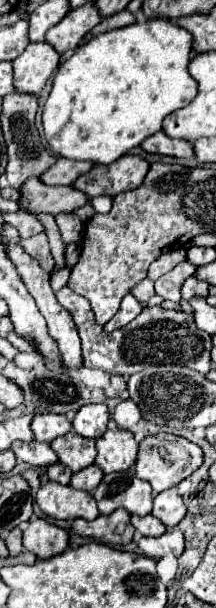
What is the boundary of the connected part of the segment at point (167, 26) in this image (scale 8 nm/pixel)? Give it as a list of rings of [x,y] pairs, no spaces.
[[[154,18],[132,26],[110,30],[80,44],[56,72],[50,96],[42,110],[44,136],[56,156],[70,160],[88,160],[94,164],[112,164],[142,140],[162,130],[162,120],[174,110],[184,108],[198,94],[196,80],[188,74],[192,56],[192,36],[180,30],[172,20]]]

